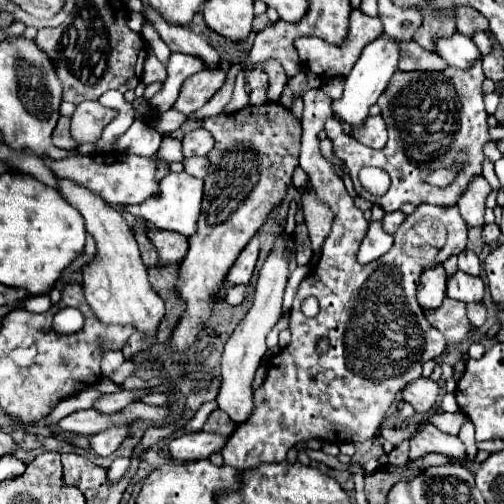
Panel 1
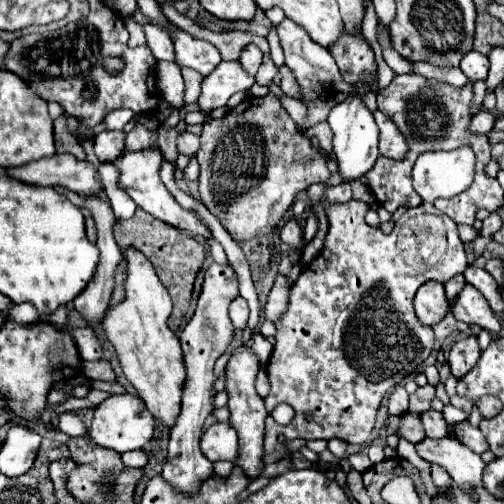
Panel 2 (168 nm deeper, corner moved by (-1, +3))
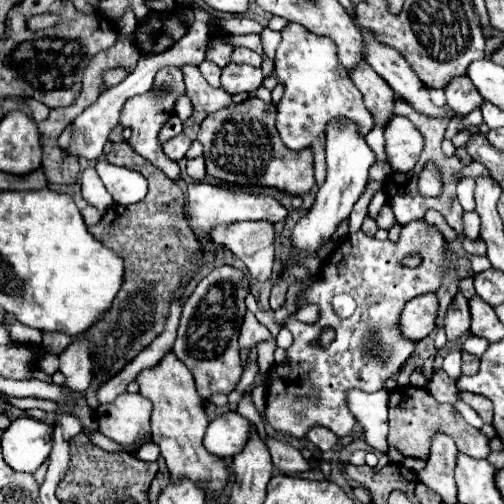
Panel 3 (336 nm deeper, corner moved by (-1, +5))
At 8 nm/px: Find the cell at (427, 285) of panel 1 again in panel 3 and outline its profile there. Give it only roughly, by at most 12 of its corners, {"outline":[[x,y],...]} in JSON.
{"outline":[[426,292],[410,300],[400,330],[422,340],[436,328],[438,298]]}

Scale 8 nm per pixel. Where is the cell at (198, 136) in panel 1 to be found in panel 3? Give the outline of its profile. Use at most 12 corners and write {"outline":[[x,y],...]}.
{"outline":[[178,134],[164,144],[164,154],[178,162],[190,148],[190,138]]}

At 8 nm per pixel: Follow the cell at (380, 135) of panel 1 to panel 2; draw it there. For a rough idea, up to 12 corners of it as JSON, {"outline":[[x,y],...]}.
{"outline":[[380,110],[374,120],[380,128],[380,154],[404,158],[408,140]]}

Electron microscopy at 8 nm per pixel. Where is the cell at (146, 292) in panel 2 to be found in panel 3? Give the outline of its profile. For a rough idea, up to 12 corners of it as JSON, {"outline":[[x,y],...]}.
{"outline":[[168,352],[136,376],[172,478],[218,498],[226,464],[204,444],[192,372]]}

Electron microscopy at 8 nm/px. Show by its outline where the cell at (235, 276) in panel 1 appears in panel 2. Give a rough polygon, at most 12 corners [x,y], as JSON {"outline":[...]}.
{"outline":[[210,264],[180,332],[182,412],[162,478],[192,496],[214,476],[200,450],[214,364],[234,338],[230,266]]}

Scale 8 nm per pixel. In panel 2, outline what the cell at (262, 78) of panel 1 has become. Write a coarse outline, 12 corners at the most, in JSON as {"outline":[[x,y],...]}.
{"outline":[[248,44],[240,52],[240,64],[248,74],[256,74],[262,64],[258,46]]}

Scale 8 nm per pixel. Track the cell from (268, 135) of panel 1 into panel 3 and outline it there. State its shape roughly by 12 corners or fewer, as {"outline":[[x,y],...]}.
{"outline":[[276,106],[208,114],[206,172],[290,196],[314,186],[314,152],[286,148]]}

